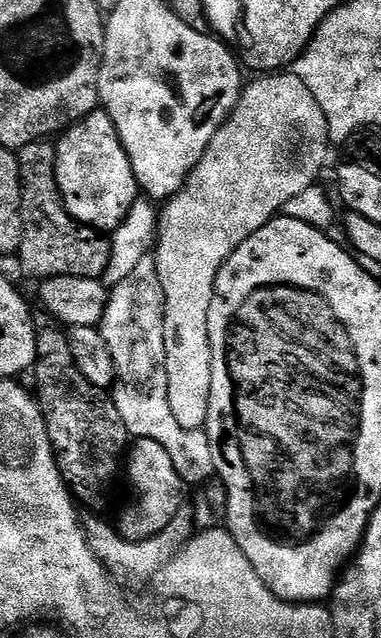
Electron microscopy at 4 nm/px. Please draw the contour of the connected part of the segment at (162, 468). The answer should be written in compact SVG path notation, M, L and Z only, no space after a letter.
M139 439L131 446L126 457L126 477L127 473L132 484L132 506L121 515L118 533L125 541L145 541L162 532L180 510L182 482L178 471L174 471L170 451L162 443L154 443L154 439Z

